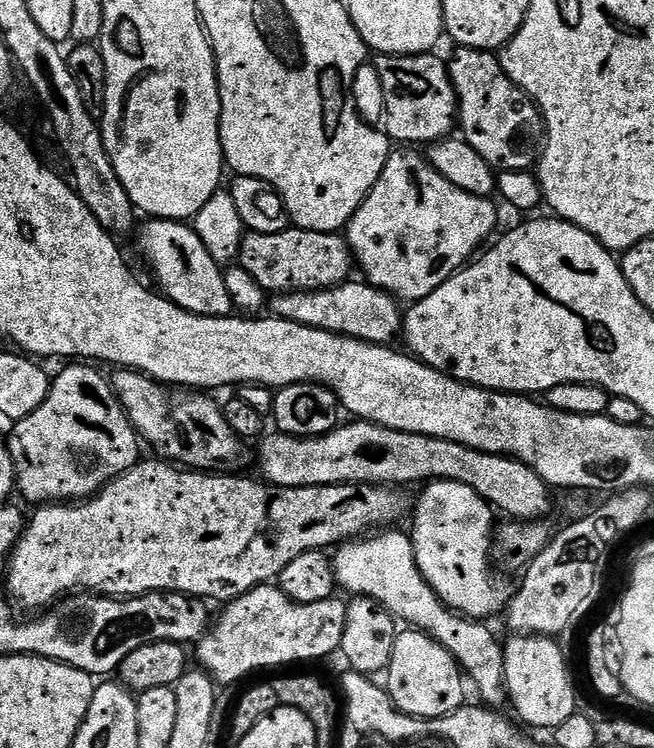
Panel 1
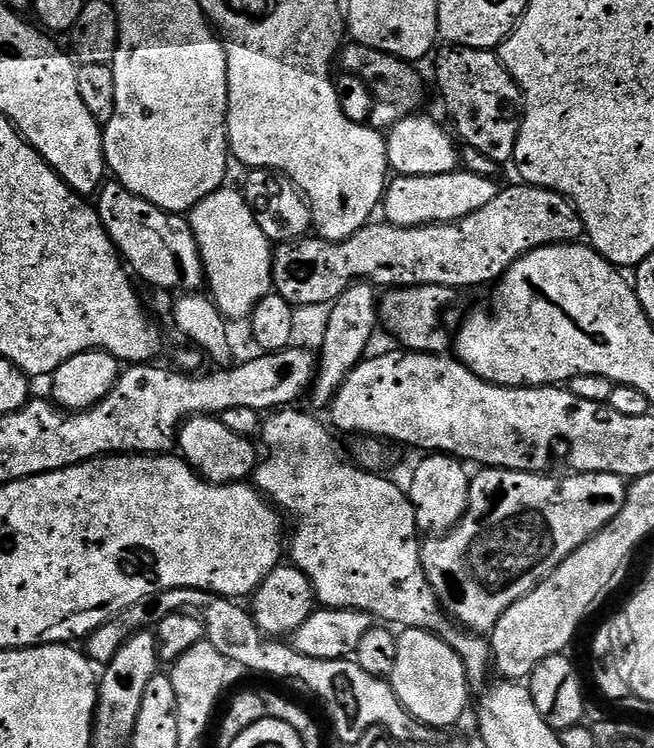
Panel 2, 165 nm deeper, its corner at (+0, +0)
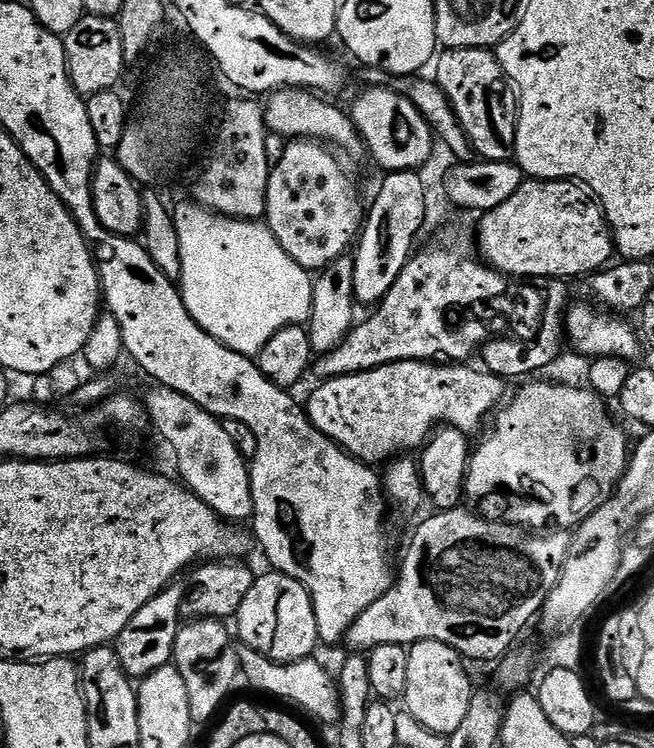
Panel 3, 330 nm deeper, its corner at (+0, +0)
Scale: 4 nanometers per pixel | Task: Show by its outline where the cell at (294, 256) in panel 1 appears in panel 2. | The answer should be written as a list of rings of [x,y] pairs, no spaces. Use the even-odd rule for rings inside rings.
[[[516,182],[513,188],[501,187],[496,193],[494,202],[486,202],[486,206],[482,206],[482,210],[478,210],[474,214],[470,214],[461,220],[454,220],[450,224],[423,224],[420,228],[399,228],[396,224],[387,222],[370,222],[362,230],[358,230],[358,234],[354,234],[348,240],[340,240],[335,244],[329,240],[321,240],[319,238],[301,238],[295,242],[281,244],[272,253],[272,286],[275,295],[286,298],[286,302],[290,302],[293,309],[304,306],[318,306],[319,304],[332,304],[341,294],[352,284],[367,282],[380,290],[391,290],[394,288],[413,288],[414,286],[446,286],[453,290],[459,288],[476,288],[479,284],[491,285],[493,282],[505,276],[510,268],[528,252],[534,251],[536,248],[545,248],[551,244],[570,244],[579,241],[585,235],[584,223],[582,218],[576,213],[576,207],[572,205],[571,200],[567,200],[562,194],[551,192],[545,188],[536,188],[533,184],[525,184]]]

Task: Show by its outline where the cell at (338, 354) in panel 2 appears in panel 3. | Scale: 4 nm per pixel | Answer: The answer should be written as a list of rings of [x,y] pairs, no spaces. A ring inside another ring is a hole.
[[[419,171],[389,172],[365,215],[364,227],[357,239],[353,253],[354,288],[357,303],[373,305],[384,299],[398,275],[411,260],[416,234],[426,220],[426,192],[428,186],[420,178]]]

